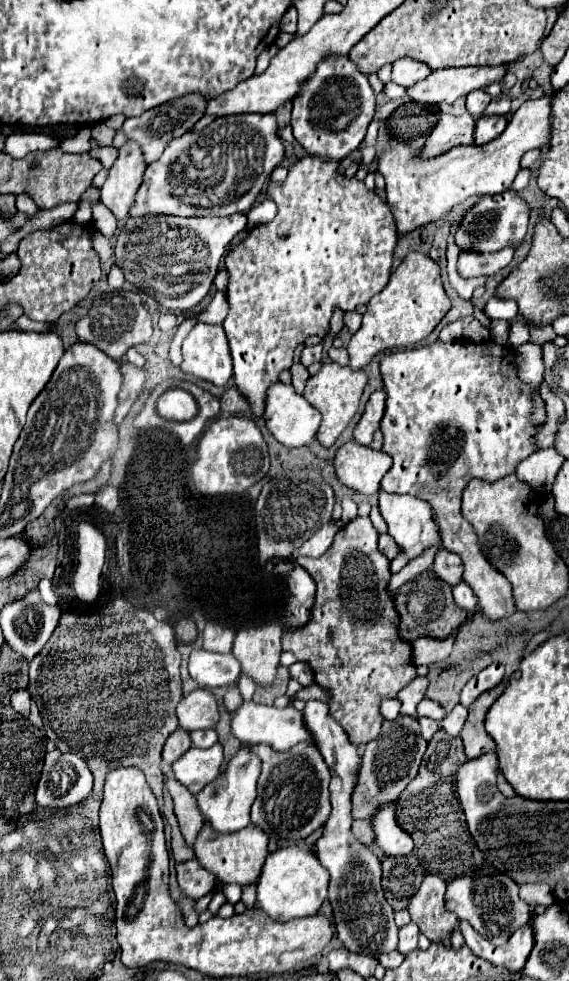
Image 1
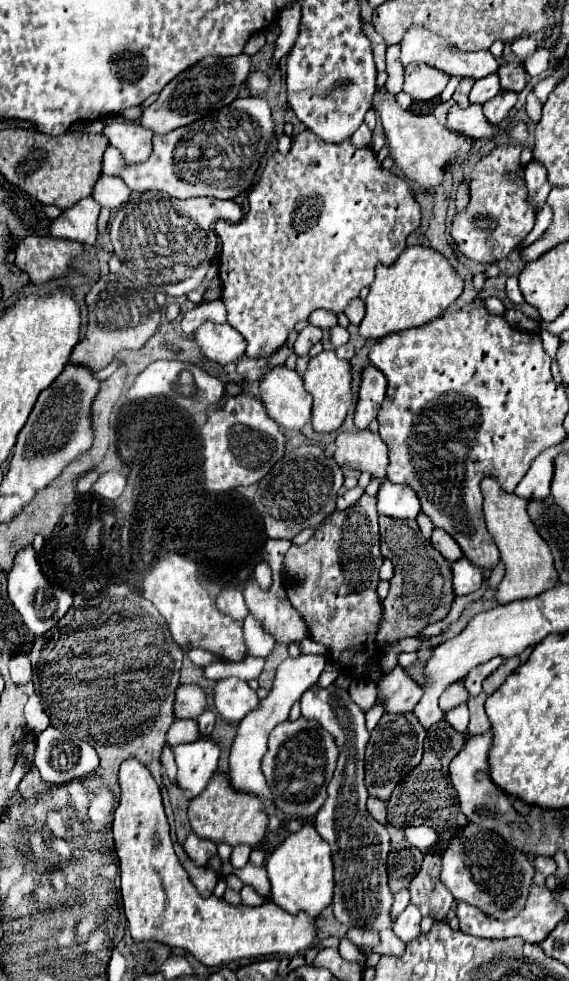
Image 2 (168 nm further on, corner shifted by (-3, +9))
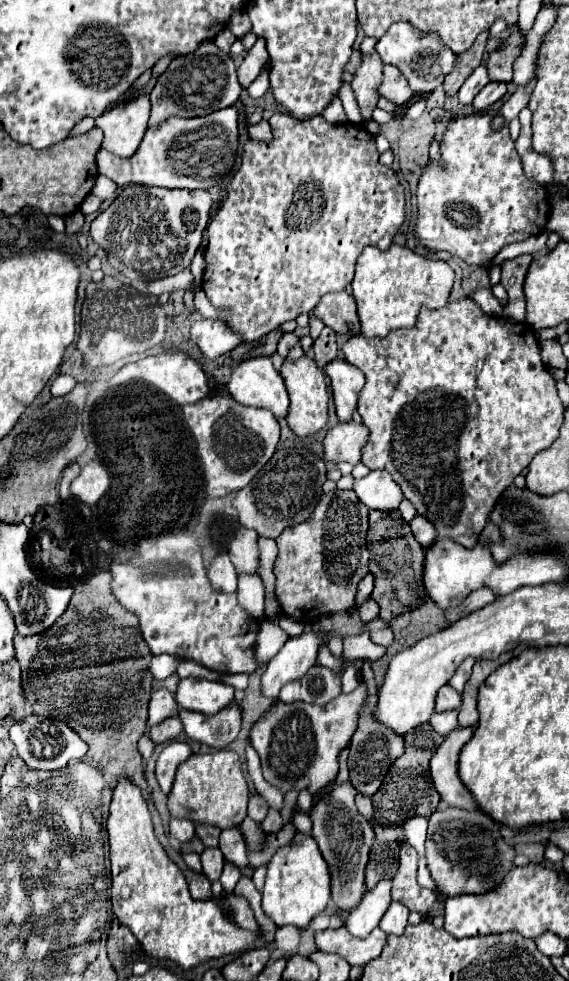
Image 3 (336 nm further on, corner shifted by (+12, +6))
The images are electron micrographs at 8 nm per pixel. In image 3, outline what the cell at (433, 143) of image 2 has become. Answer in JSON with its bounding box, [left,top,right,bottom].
[352,52,384,120]

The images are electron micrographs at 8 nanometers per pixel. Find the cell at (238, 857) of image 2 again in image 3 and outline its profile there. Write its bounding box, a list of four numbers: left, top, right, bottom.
[220,828,248,866]

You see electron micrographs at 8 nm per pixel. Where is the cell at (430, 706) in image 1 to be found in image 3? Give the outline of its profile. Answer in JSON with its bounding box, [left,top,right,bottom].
[436,684,460,712]

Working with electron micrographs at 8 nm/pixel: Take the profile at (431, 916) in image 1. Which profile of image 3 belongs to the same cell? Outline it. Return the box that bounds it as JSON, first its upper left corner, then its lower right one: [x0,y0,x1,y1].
[392,844,436,916]

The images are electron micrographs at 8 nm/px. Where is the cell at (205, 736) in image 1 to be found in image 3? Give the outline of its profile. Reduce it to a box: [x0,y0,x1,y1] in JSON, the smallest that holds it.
[178,704,242,748]

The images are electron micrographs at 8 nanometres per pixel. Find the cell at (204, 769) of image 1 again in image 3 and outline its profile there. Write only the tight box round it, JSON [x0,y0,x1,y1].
[156,740,192,794]

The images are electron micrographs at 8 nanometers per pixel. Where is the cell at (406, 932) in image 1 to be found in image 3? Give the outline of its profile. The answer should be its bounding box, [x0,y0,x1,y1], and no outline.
[380,902,408,936]

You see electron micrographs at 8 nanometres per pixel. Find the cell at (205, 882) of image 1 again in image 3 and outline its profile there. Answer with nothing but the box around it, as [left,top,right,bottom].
[170,818,194,844]

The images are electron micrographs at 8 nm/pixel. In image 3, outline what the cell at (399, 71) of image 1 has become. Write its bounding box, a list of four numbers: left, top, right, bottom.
[376,22,458,94]

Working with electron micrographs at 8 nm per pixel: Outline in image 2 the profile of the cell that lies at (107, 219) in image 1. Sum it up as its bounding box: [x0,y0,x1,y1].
[93,175,131,209]

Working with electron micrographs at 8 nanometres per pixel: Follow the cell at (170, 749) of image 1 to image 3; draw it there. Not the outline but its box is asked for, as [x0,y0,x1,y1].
[150,716,182,744]

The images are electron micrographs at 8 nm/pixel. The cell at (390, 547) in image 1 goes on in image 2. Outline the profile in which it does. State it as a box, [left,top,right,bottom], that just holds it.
[377,517,455,647]

